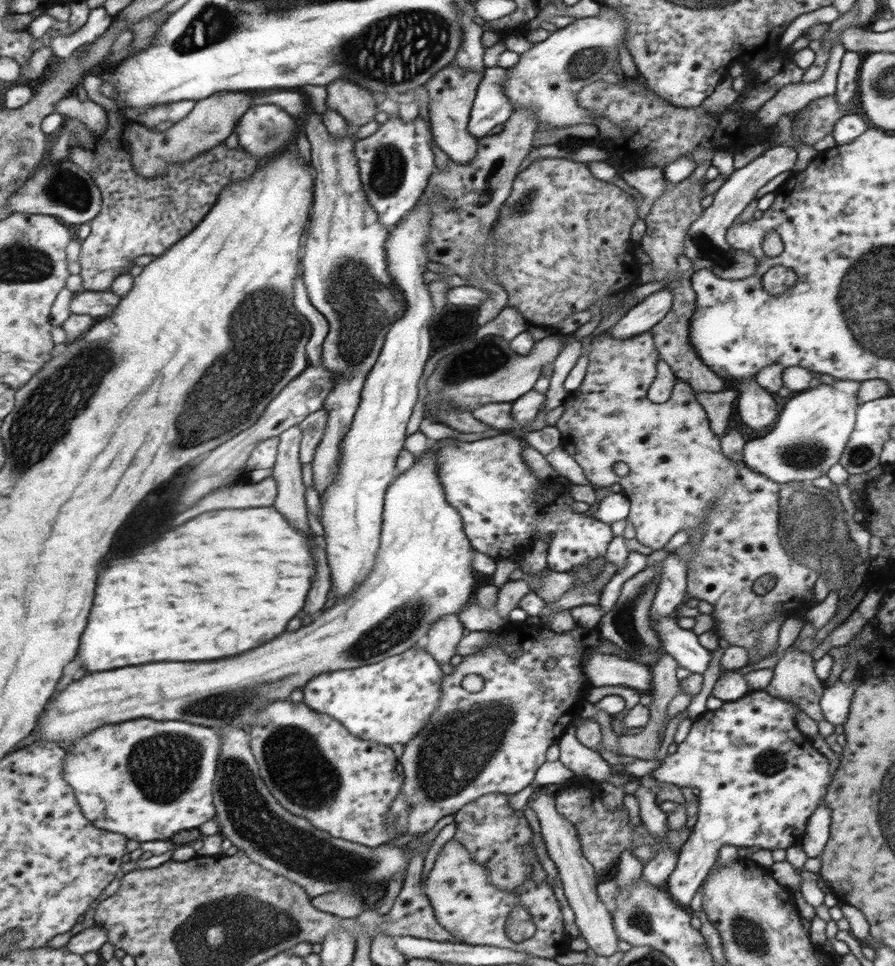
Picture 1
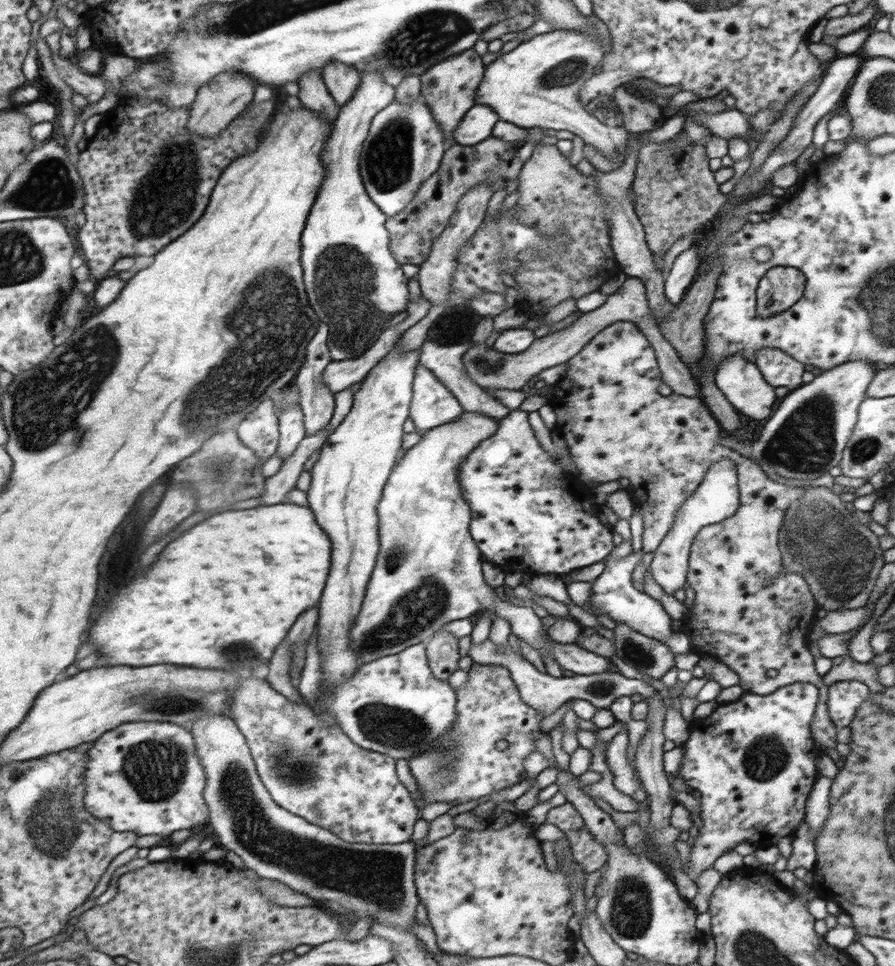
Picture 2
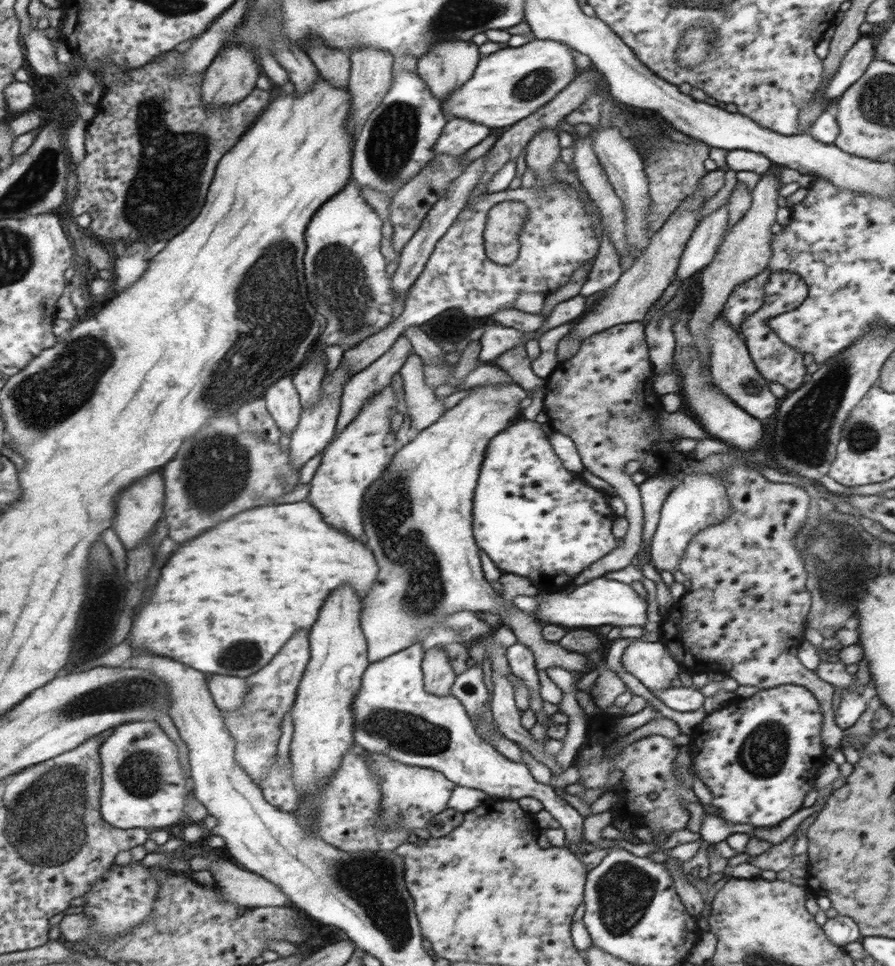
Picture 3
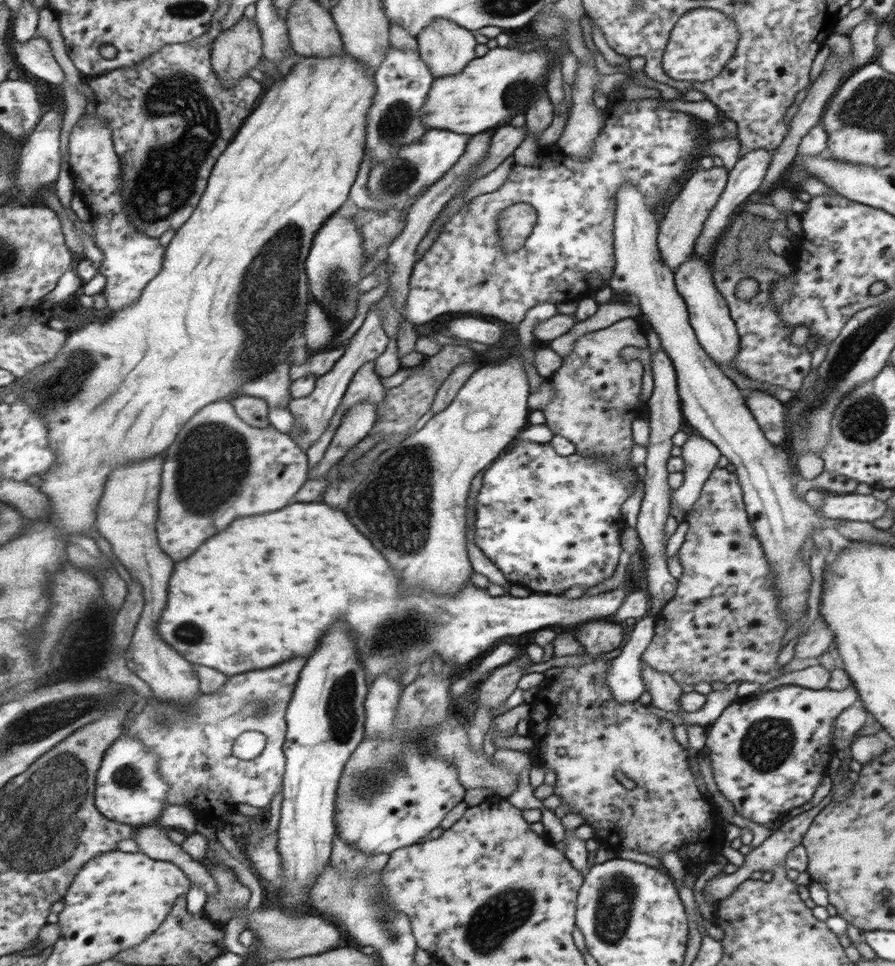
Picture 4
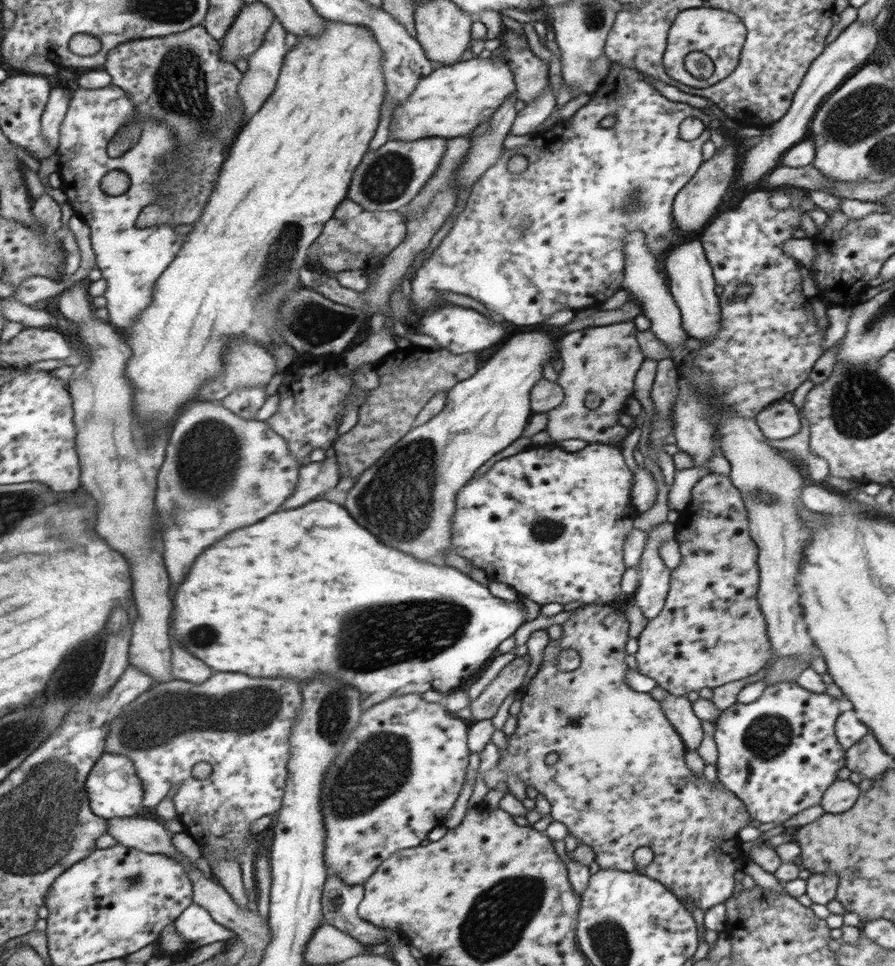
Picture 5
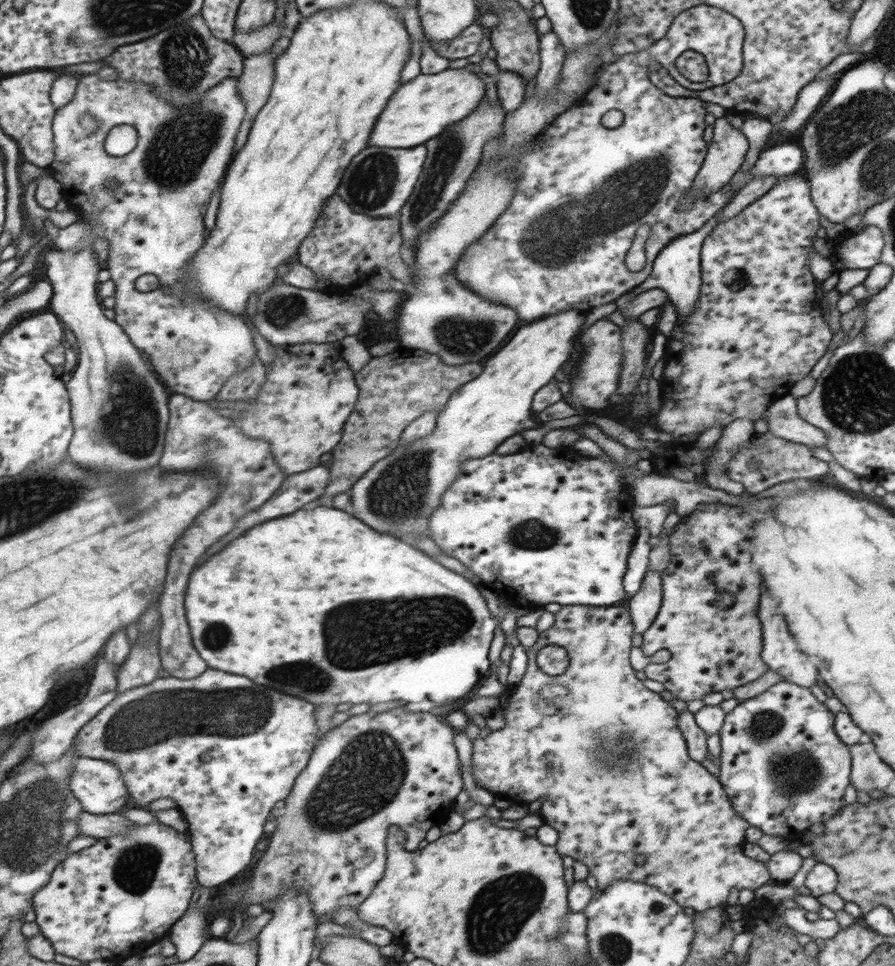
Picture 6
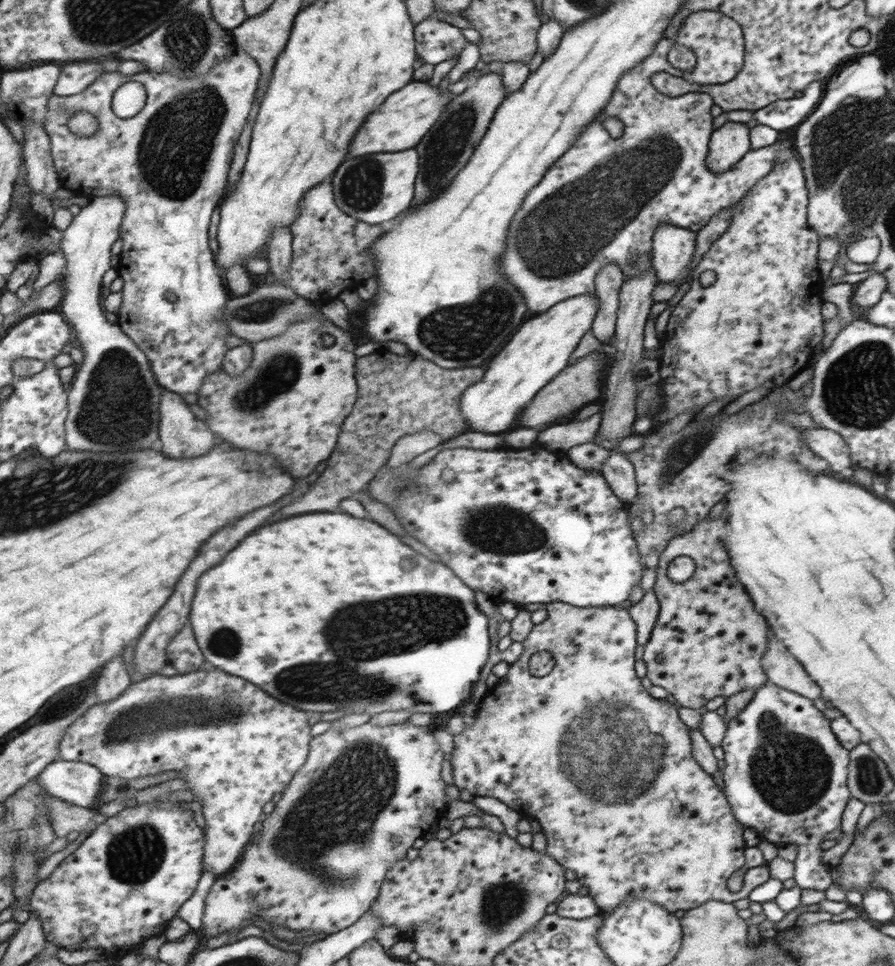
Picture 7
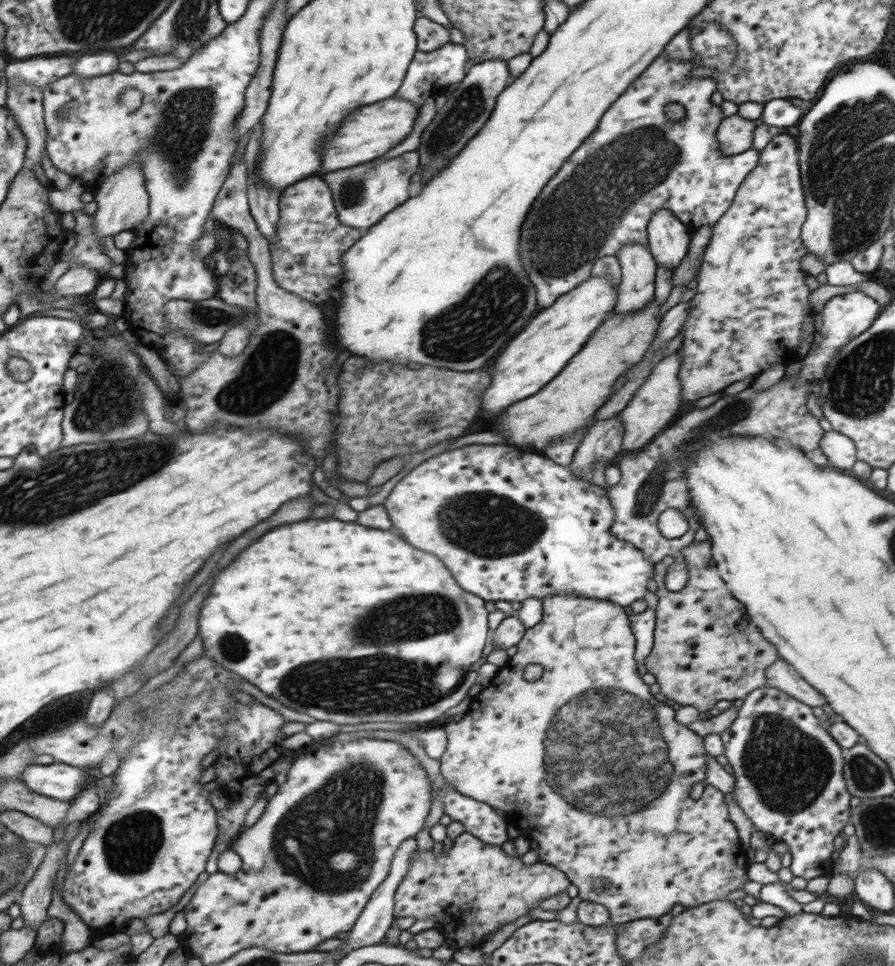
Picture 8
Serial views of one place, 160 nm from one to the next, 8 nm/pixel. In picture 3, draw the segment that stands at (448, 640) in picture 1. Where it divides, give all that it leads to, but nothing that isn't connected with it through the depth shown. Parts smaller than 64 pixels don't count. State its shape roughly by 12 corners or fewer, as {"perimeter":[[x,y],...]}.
{"perimeter":[[440,646],[427,649],[427,692],[451,694],[454,669]]}

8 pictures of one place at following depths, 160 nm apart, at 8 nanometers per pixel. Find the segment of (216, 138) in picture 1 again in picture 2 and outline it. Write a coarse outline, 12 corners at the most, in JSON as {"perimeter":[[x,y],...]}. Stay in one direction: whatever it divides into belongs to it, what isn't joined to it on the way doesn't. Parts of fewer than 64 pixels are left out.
{"perimeter":[[228,71],[199,90],[189,128],[215,137],[257,95],[250,75]]}

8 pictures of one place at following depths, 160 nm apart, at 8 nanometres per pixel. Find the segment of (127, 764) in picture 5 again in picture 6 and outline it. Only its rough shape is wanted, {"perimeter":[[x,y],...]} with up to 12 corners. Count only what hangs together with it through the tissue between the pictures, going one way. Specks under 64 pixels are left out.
{"perimeter":[[80,757],[71,790],[90,814],[134,804],[115,761]]}

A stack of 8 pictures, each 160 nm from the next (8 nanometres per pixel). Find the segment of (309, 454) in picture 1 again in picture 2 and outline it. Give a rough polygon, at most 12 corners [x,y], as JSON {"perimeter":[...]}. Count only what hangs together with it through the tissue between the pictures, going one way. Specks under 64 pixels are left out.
{"perimeter":[[329,326],[308,348],[294,385],[302,389],[309,435],[336,414],[335,394],[324,384],[334,362]]}

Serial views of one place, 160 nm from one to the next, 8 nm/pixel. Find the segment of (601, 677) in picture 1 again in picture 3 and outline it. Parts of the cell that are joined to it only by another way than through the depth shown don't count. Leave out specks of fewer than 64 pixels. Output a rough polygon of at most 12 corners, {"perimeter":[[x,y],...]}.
{"perimeter":[[484,384],[367,492],[372,663],[460,611],[499,614],[537,670],[588,655],[484,580],[472,498],[526,390]]}

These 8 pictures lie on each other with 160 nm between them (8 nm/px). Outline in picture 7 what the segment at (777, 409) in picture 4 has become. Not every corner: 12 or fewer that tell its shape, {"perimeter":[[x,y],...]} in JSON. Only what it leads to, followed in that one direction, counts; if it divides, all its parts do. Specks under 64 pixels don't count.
{"perimeter":[[806,429],[812,452],[834,472],[850,470],[851,452],[840,433]]}

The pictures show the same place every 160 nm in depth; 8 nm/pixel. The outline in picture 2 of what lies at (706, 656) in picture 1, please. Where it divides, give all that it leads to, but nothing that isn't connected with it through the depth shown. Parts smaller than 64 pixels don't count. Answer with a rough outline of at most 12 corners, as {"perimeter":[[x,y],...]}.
{"perimeter":[[644,552],[608,558],[588,612],[692,655],[662,604],[633,586]]}

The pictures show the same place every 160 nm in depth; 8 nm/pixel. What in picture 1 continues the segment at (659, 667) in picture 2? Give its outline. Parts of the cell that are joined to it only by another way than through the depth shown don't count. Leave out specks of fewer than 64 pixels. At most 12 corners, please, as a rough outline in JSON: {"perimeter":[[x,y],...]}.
{"perimeter":[[663,564],[626,580],[596,626],[627,658],[663,655],[651,606]]}

